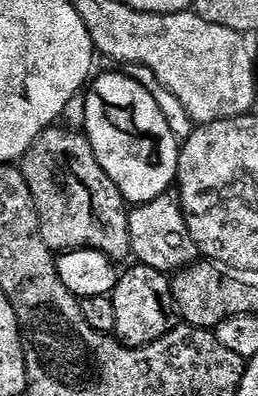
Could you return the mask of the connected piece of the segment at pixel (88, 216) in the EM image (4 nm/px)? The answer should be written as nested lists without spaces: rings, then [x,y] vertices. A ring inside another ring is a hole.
[[[67,128],[42,131],[24,154],[22,169],[36,205],[40,239],[49,250],[97,250],[111,260],[129,257],[129,207],[93,156],[92,145],[83,133]]]

